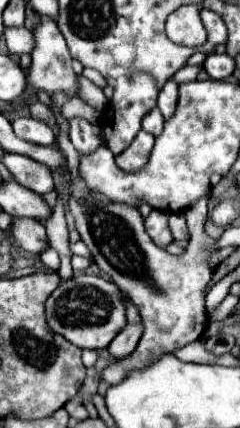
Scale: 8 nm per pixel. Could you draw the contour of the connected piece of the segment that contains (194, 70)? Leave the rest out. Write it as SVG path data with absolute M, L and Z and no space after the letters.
M187 65L187 67L179 69L179 71L173 75L173 79L175 79L177 85L181 85L181 83L189 83L189 81L193 81L193 79L197 77L199 69L201 69L201 67L191 67L191 65Z

